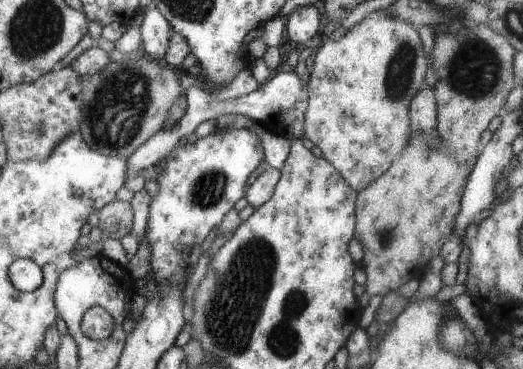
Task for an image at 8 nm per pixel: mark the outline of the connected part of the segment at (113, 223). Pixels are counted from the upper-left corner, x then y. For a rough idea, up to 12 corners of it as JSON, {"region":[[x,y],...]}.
{"region":[[114,199],[97,211],[101,238],[132,227],[129,202]]}

